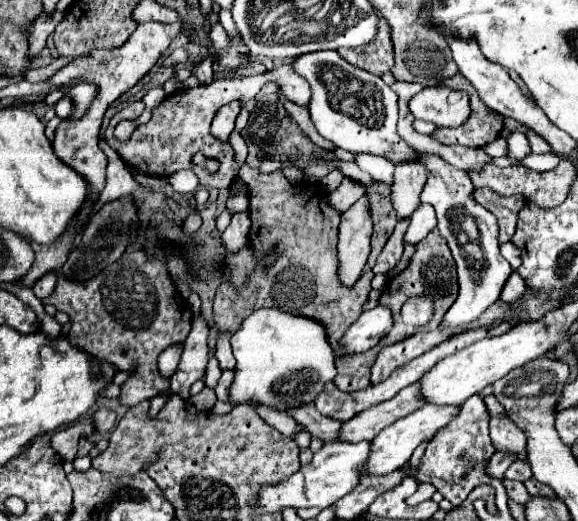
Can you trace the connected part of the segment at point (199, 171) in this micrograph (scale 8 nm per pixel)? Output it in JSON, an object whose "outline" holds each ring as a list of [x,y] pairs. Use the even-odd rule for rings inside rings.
{"outline":[[[280,66],[276,68],[274,72],[268,72],[268,74],[254,74],[254,76],[228,76],[228,78],[218,78],[214,80],[212,84],[208,86],[196,86],[196,88],[180,88],[176,90],[174,94],[166,96],[154,110],[152,110],[152,118],[150,122],[138,126],[134,130],[134,134],[130,136],[128,142],[118,142],[114,136],[112,136],[112,130],[114,126],[120,122],[120,120],[134,120],[138,118],[142,112],[144,112],[144,102],[138,100],[138,102],[132,102],[128,104],[126,108],[122,108],[120,112],[116,112],[110,122],[108,122],[108,128],[104,132],[104,138],[106,142],[110,144],[110,148],[114,148],[118,152],[118,156],[126,162],[126,166],[130,170],[136,170],[136,172],[142,172],[142,174],[148,174],[148,176],[160,176],[160,178],[168,178],[170,174],[182,170],[182,168],[190,168],[196,172],[198,180],[202,186],[206,188],[228,188],[236,174],[238,174],[238,166],[234,162],[234,150],[230,144],[224,144],[220,140],[216,140],[212,134],[210,134],[210,122],[216,114],[216,110],[228,102],[248,102],[252,100],[258,90],[268,82],[268,80],[274,80],[278,86],[280,86],[280,92],[284,92],[284,96],[300,106],[306,106],[308,100],[310,100],[310,86],[308,82],[294,74],[290,66]],[[196,152],[202,152],[204,156],[214,156],[222,162],[222,170],[218,170],[216,174],[208,174],[202,166],[196,166],[192,162],[192,156]]]}

